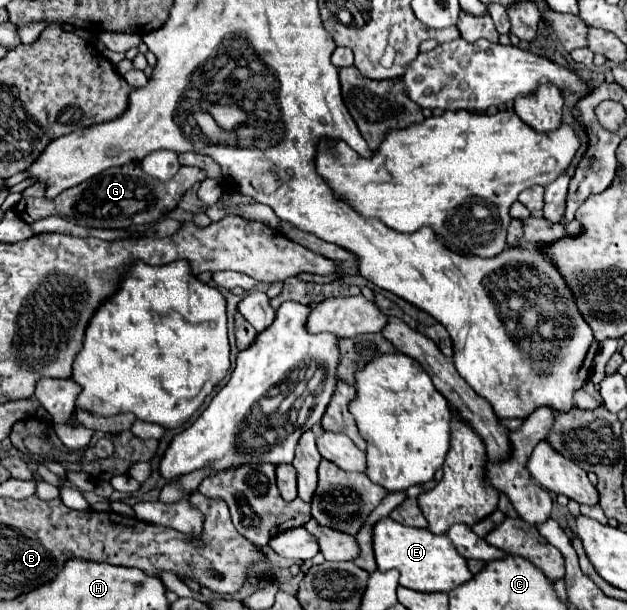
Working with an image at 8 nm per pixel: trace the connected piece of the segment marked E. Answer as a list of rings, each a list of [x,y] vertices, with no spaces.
[[[390,517],[380,519],[374,525],[374,553],[380,571],[398,569],[400,585],[422,593],[450,593],[474,577],[468,569],[468,561],[456,553],[448,535],[434,535],[428,529],[406,527]]]

